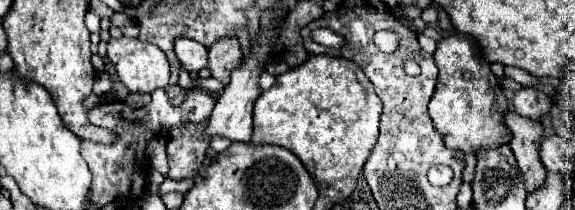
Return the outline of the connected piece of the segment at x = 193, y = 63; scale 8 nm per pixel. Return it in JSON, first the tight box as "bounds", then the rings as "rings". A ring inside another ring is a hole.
{"bounds":[175,39,207,71],"rings":[[[175,39],[175,55],[187,71],[201,71],[207,67],[207,47],[193,39]]]}

